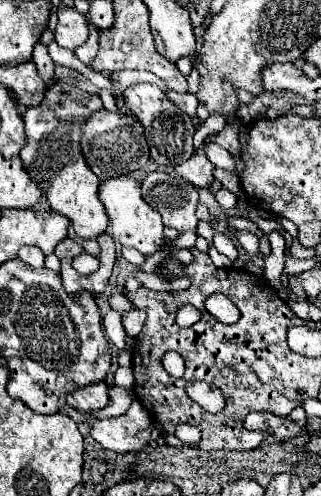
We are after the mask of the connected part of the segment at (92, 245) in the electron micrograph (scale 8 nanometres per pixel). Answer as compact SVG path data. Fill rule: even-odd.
M69 228L69 238L75 240L77 244L81 244L81 246L85 248L87 254L91 254L91 256L99 256L99 244L97 244L95 240L83 240L83 238L79 238L71 228Z

